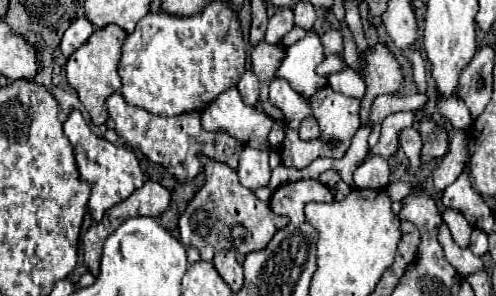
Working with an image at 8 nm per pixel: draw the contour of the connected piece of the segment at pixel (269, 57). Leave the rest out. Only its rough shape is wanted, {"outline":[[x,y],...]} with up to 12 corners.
{"outline":[[260,41],[252,49],[252,71],[260,81],[260,103],[268,117],[284,115],[268,101],[284,49]]}

